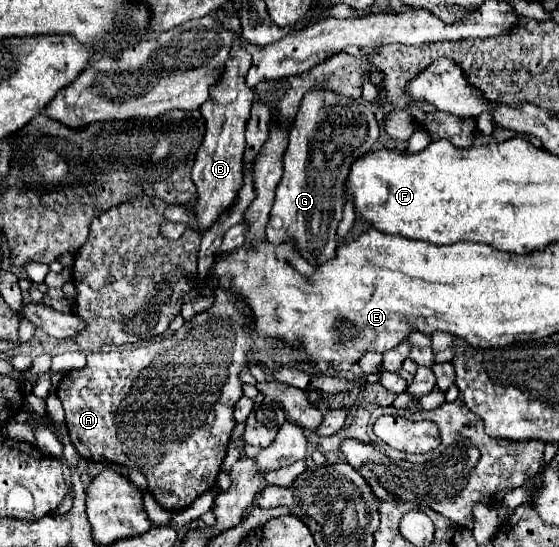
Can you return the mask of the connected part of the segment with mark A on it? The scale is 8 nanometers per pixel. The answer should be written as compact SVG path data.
M216 290L214 298L216 302L210 310L184 322L174 334L140 344L110 346L102 352L88 354L86 366L64 374L56 388L56 396L66 412L70 440L80 458L88 462L124 464L142 472L148 480L148 490L158 504L172 514L188 508L200 494L216 484L230 432L236 424L234 406L242 396L238 374L248 362L246 354L252 344L246 332L250 326L250 318L246 318L248 306L242 306L240 298L224 290Z

